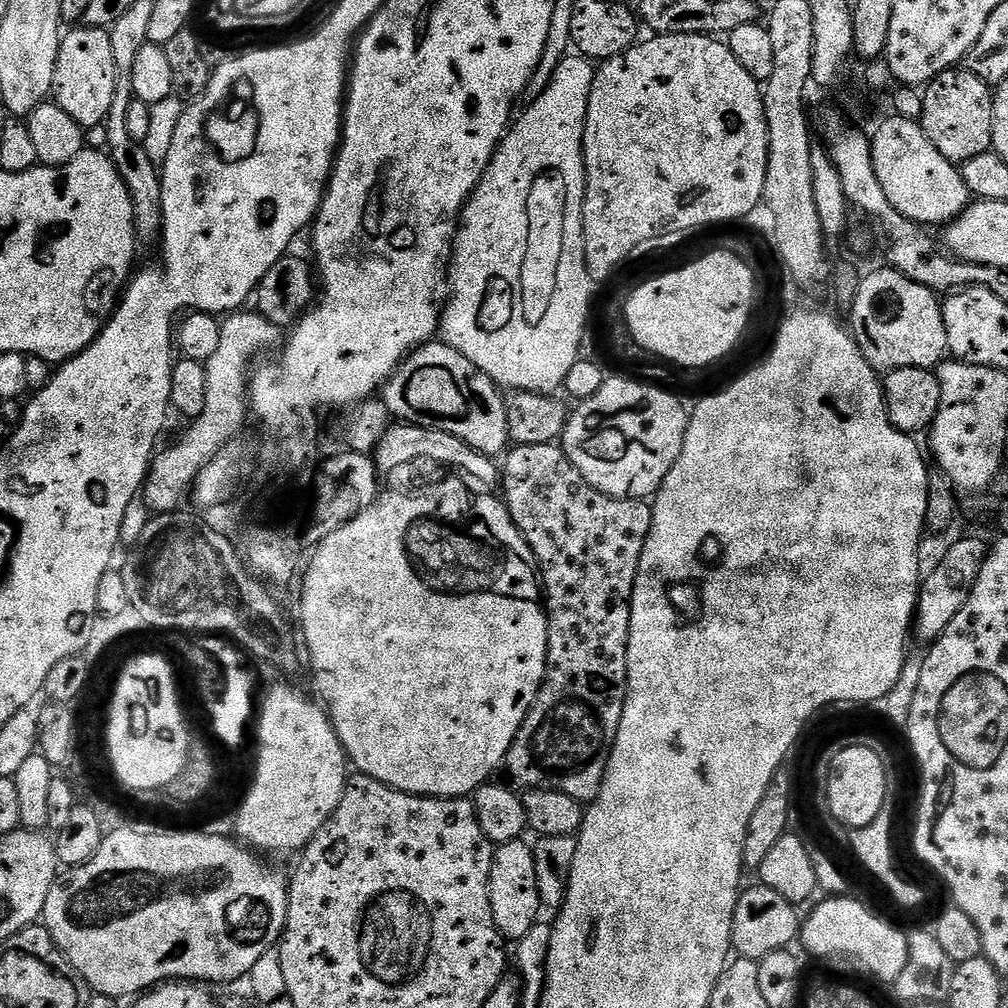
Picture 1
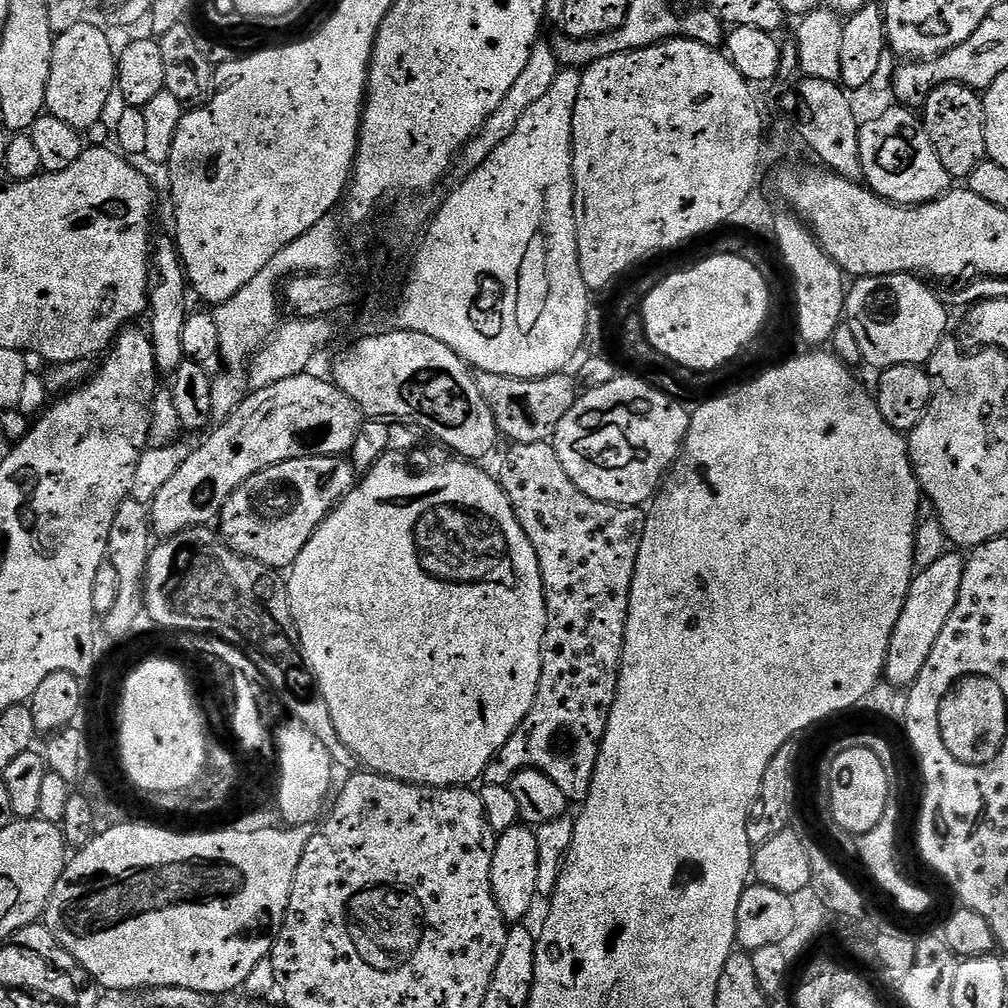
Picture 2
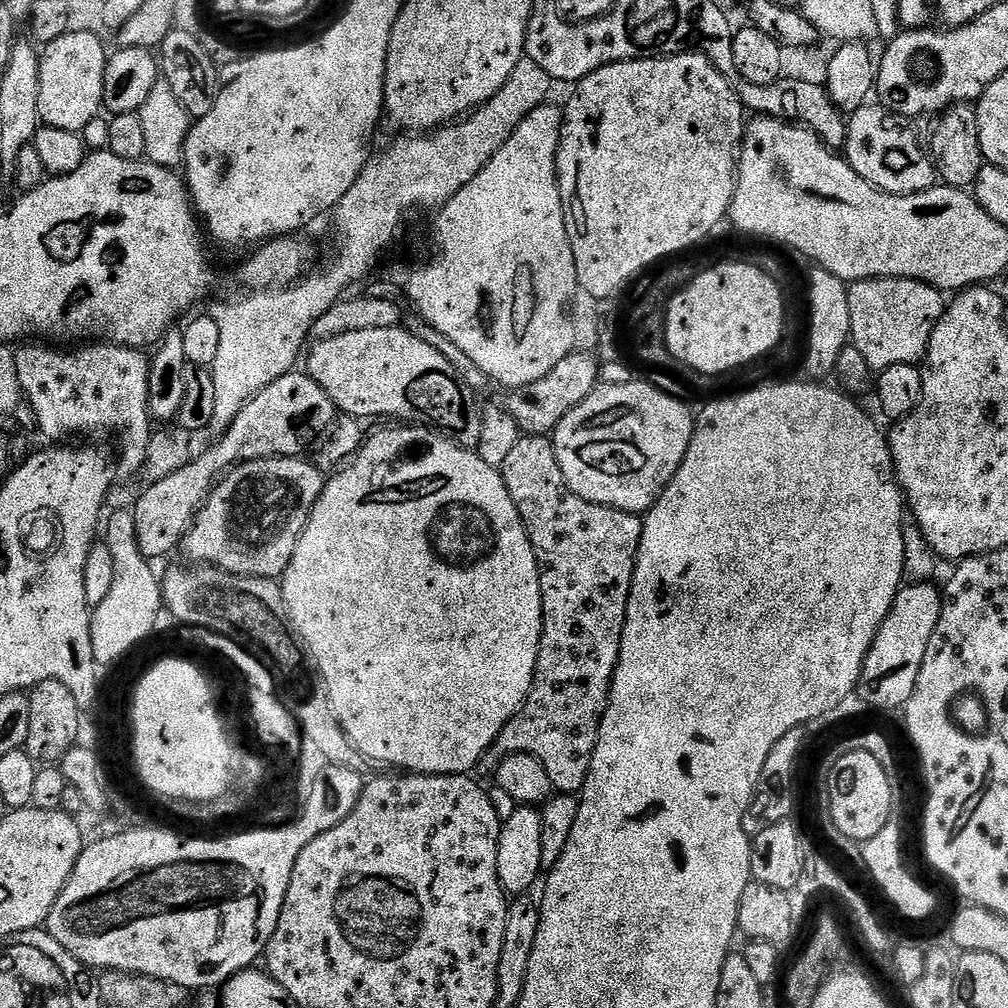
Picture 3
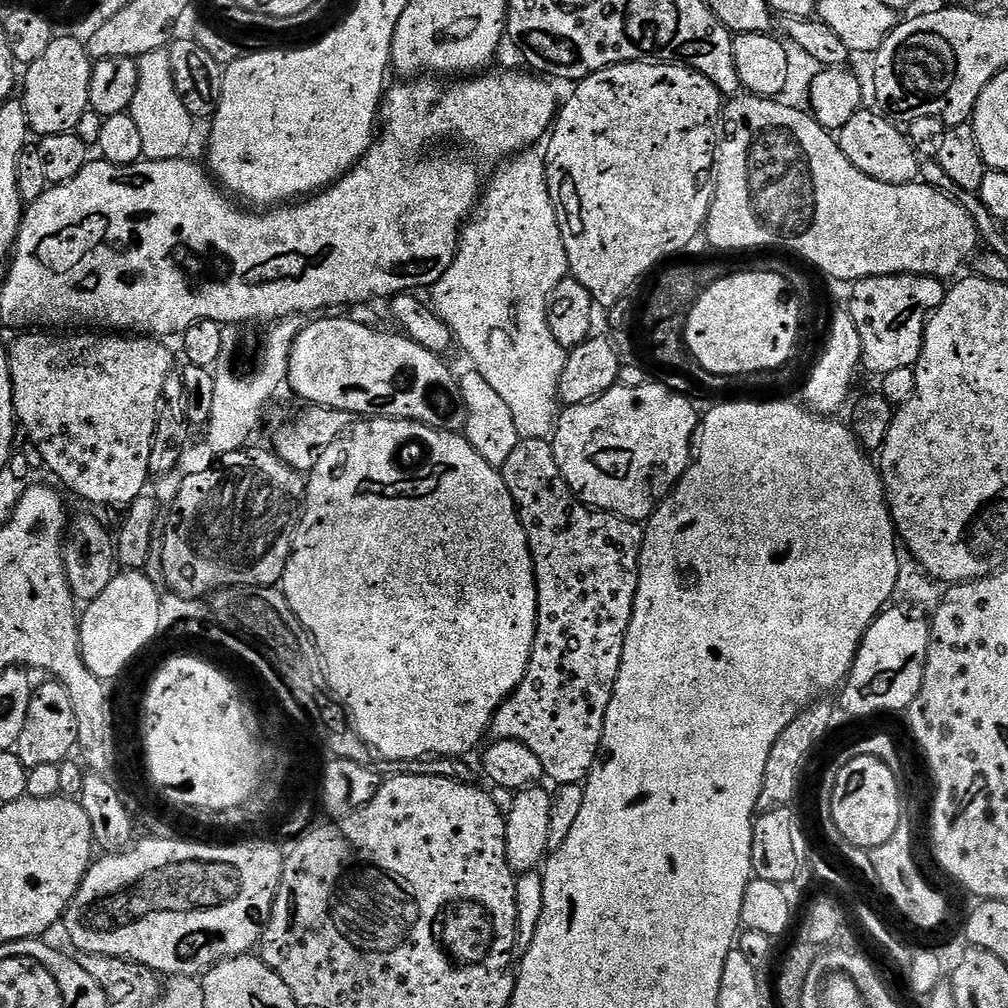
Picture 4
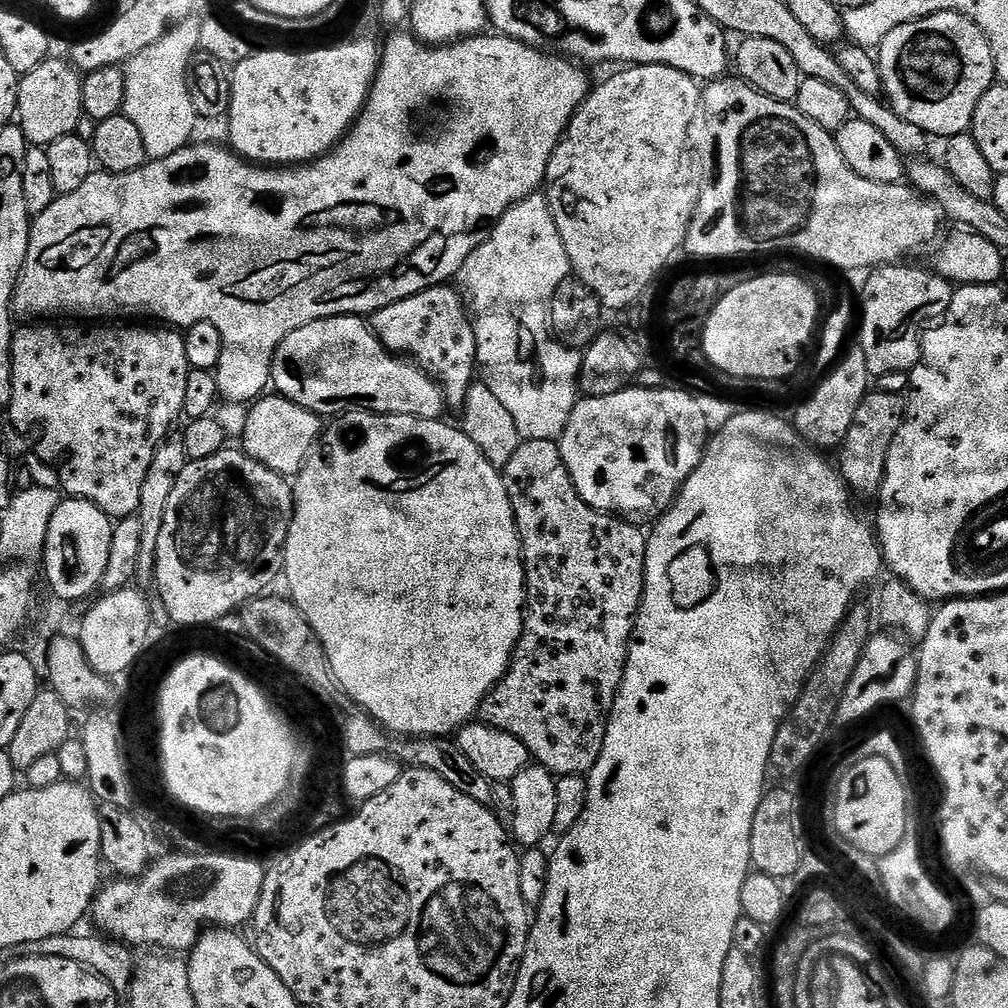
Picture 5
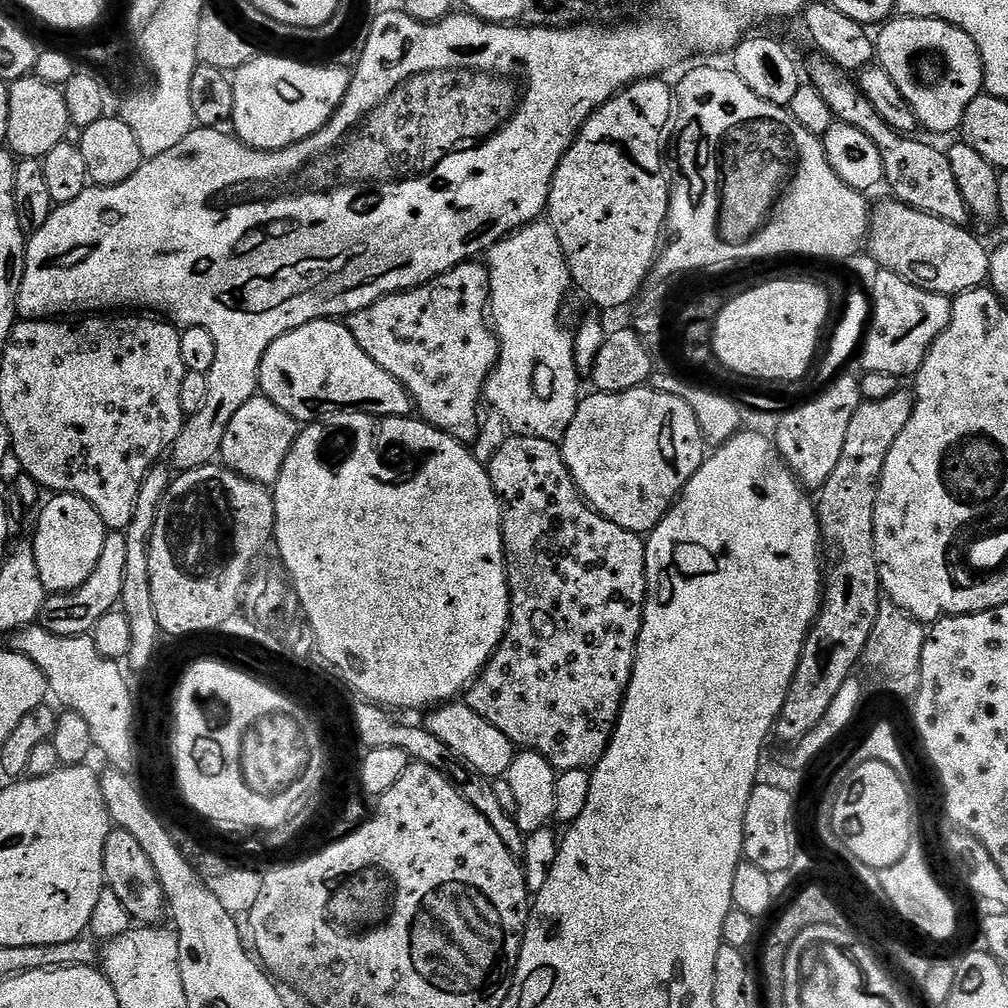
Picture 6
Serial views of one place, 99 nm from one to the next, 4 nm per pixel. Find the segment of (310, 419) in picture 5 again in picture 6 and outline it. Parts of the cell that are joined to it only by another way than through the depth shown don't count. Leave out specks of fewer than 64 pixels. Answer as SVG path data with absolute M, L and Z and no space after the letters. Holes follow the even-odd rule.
M257 394L230 418L230 426L226 426L226 438L222 438L219 459L225 468L232 469L239 476L244 476L252 483L261 486L275 485L282 474L282 466L290 454L296 441L298 421L286 410L274 406L268 397Z

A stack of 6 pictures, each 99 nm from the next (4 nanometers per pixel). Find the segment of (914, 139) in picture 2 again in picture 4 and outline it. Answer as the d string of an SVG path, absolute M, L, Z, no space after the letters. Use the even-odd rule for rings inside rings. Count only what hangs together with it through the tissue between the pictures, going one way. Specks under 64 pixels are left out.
M856 112L854 118L850 118L850 122L846 122L846 126L838 133L840 148L846 154L846 158L850 158L850 162L854 162L858 170L862 170L862 174L878 182L913 183L920 174L921 157L916 157L915 146L895 128L897 125L887 115L876 112Z

